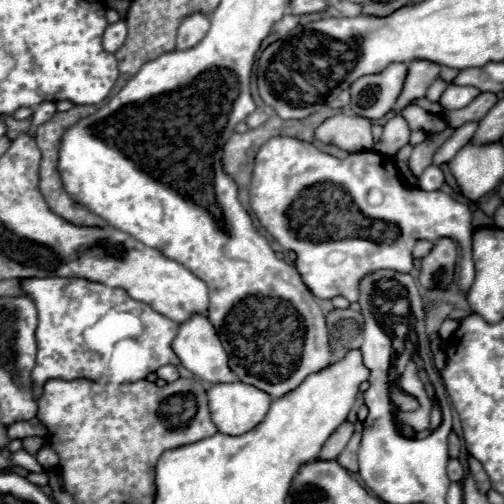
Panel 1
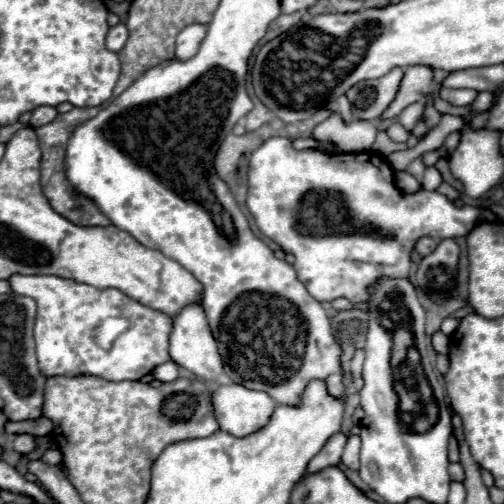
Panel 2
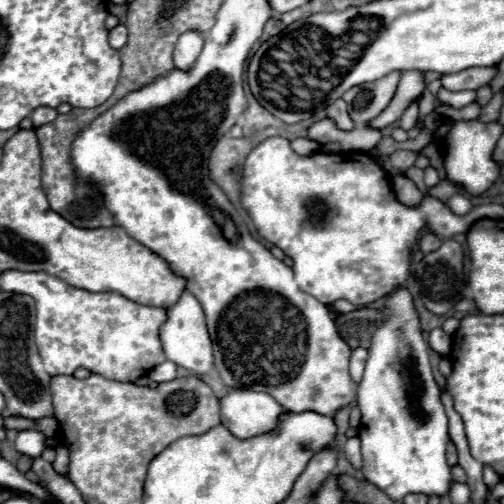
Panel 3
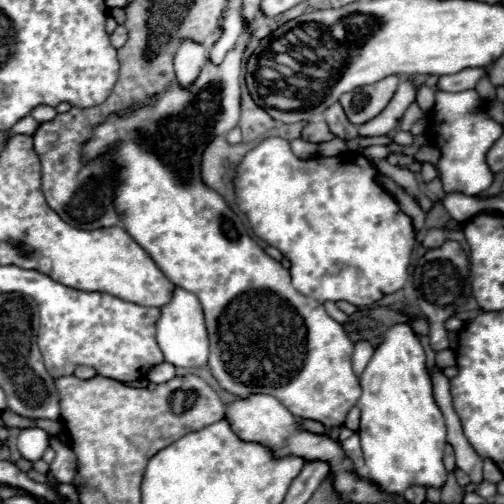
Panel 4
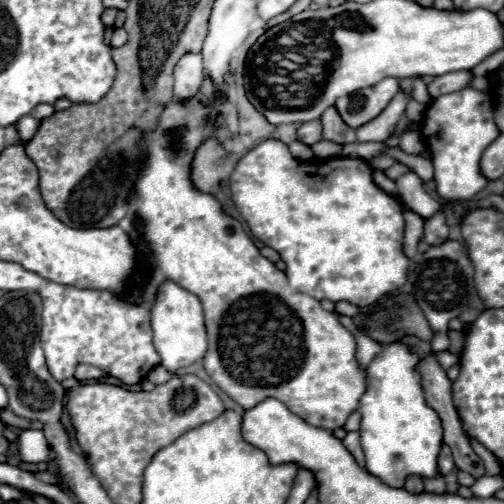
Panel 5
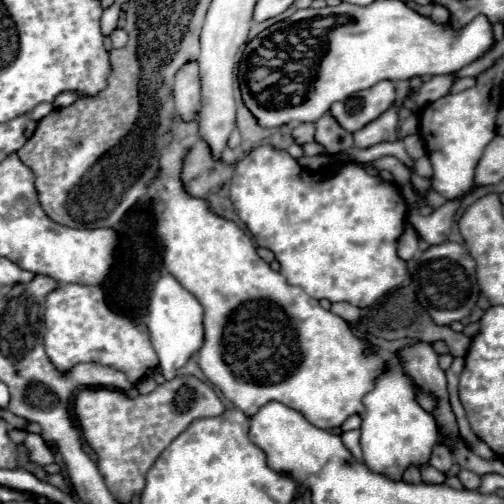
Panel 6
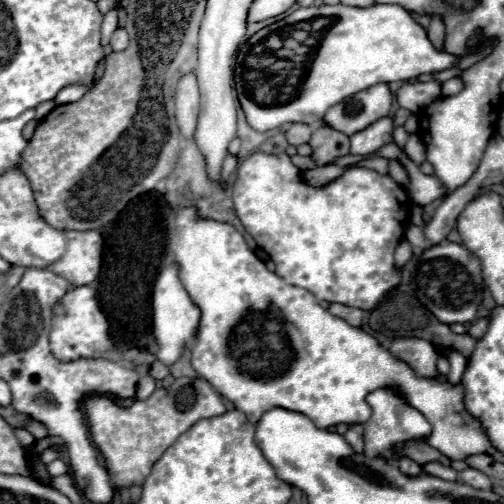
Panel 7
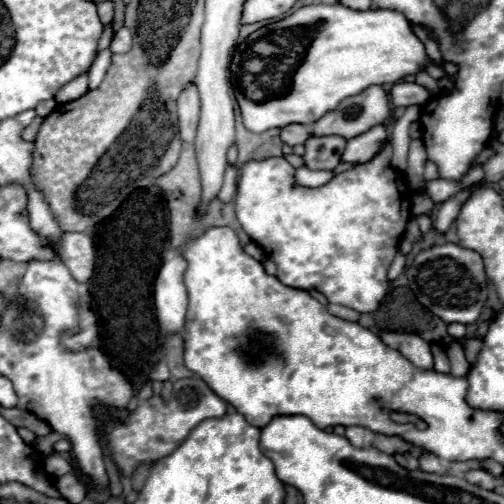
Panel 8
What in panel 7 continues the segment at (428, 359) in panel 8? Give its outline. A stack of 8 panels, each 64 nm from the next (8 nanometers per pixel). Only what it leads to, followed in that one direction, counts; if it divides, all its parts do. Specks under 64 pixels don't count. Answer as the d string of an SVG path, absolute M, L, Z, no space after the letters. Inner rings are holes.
M404 338L404 340L394 340L390 344L390 352L398 360L406 362L416 372L416 376L440 378L440 372L436 370L438 352L434 350L434 344L420 338Z

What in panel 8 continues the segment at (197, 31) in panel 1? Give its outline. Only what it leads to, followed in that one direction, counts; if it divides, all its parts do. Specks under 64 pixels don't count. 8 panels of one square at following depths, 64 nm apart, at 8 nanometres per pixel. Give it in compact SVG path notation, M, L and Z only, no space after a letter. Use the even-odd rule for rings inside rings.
M190 82L178 96L178 128L184 142L194 142L200 114L200 98L194 82Z

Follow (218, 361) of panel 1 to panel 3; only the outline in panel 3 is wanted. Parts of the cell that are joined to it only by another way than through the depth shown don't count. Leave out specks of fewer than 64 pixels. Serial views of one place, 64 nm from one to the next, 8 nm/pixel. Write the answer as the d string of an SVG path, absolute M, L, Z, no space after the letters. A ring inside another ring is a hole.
M184 292L176 306L168 310L168 320L160 328L160 340L164 344L164 354L176 366L192 370L194 374L210 374L214 372L214 356L212 356L212 340L208 336L204 310L200 302L190 294Z

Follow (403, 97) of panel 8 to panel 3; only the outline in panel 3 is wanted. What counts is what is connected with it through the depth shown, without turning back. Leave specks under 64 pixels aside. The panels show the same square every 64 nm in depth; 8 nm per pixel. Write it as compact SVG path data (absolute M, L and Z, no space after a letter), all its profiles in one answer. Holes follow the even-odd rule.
M468 68L464 72L442 76L442 86L448 90L478 90L480 86L488 86L492 78L498 74L498 68Z

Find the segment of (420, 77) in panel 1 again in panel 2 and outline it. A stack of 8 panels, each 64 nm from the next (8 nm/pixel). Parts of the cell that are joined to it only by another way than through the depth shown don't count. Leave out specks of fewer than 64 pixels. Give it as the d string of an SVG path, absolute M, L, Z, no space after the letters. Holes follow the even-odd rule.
M422 64L406 68L402 84L400 84L400 90L398 90L394 102L382 114L382 118L396 118L408 104L424 100L424 96L432 88L432 78L434 78L432 68L424 68Z

